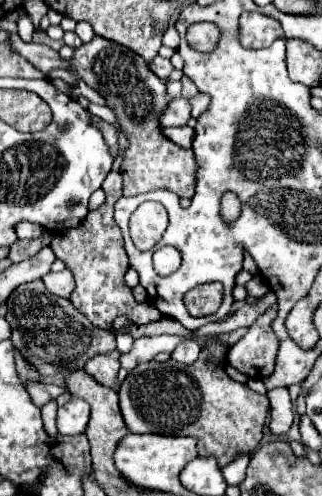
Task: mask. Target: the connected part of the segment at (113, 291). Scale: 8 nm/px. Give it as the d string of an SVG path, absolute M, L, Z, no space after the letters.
M112 171L102 183L102 189L106 193L106 201L96 211L90 211L82 225L58 233L50 243L56 257L62 259L66 267L74 273L76 289L70 295L70 301L80 313L84 313L100 329L112 329L114 319L120 315L126 315L134 325L146 325L158 321L162 313L150 303L138 305L130 289L122 283L122 277L128 269L128 257L122 245L120 227L114 221L114 203L122 197L122 175Z

